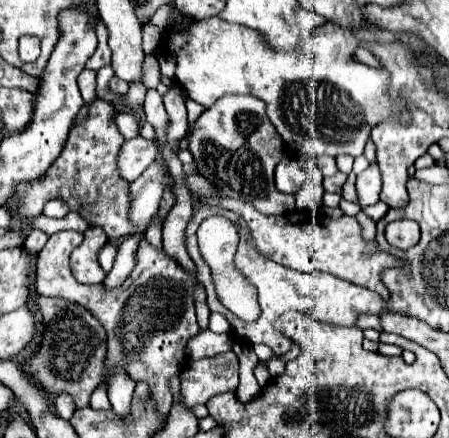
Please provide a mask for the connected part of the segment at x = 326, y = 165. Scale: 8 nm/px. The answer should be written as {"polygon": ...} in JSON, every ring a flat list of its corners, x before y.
{"polygon":[[317,156,317,166,319,166,319,170,321,170,323,176,333,176,333,174,337,174,335,158,329,158,329,156]]}

